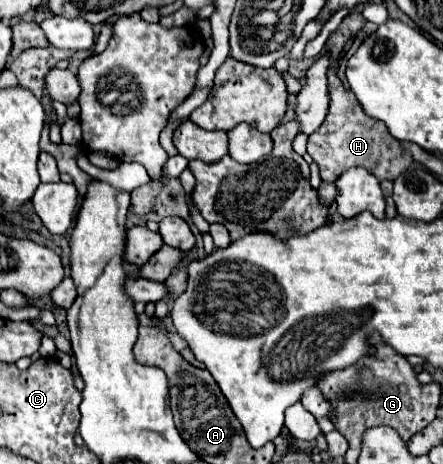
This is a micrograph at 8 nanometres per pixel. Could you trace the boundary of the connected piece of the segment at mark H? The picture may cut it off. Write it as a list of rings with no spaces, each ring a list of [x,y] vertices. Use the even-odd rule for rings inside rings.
[[[346,17],[344,25],[338,27],[330,39],[328,39],[328,51],[332,51],[332,65],[328,71],[328,91],[330,91],[330,109],[316,133],[308,137],[308,153],[312,159],[320,165],[322,181],[334,181],[344,171],[352,167],[364,167],[368,169],[378,181],[384,179],[396,179],[402,171],[406,171],[412,165],[412,157],[408,151],[400,147],[392,135],[388,135],[388,127],[384,123],[372,119],[370,115],[364,115],[364,109],[360,109],[360,103],[352,93],[344,89],[340,79],[336,77],[336,57],[342,51],[342,47],[348,43],[352,35],[356,35],[364,25],[364,17]]]

